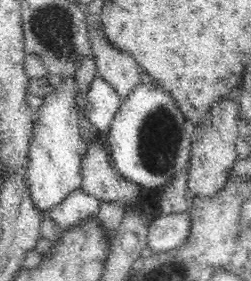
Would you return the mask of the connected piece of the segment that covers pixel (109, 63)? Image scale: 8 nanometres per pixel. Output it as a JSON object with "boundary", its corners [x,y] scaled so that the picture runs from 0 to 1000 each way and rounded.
{"boundary":[[[351,89],[351,110],[386,270],[422,281],[482,356],[494,356],[550,299],[562,299],[558,235],[534,221],[534,206],[518,206],[510,192],[494,192],[434,153],[406,93],[382,103]]]}

